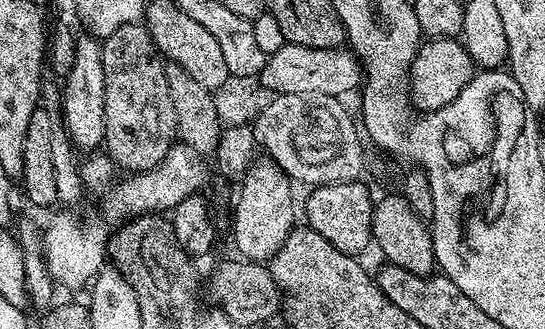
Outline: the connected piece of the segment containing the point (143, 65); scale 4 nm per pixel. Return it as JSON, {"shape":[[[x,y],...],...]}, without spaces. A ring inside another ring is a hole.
{"shape":[[[136,22],[119,26],[115,32],[102,41],[104,70],[104,147],[118,167],[125,167],[132,173],[153,170],[160,166],[167,152],[177,138],[177,120],[168,91],[165,65],[153,42],[149,30]]]}

